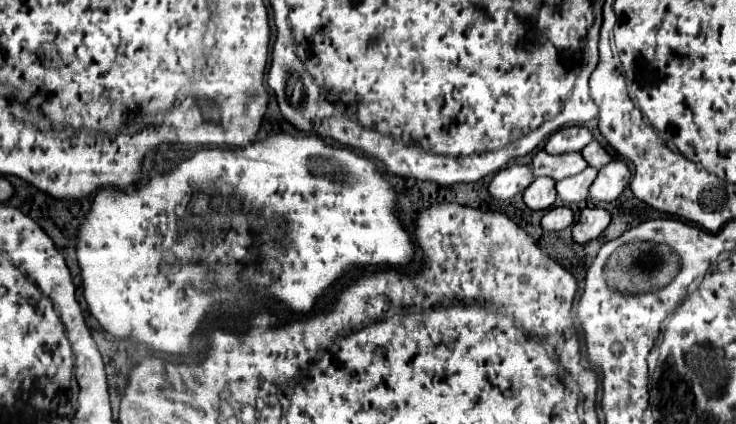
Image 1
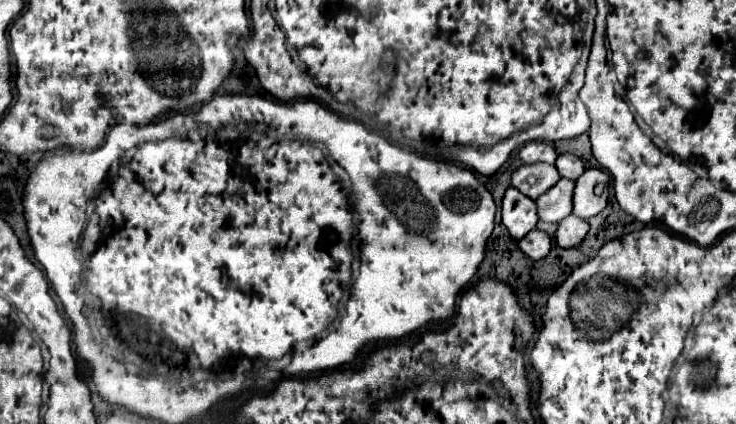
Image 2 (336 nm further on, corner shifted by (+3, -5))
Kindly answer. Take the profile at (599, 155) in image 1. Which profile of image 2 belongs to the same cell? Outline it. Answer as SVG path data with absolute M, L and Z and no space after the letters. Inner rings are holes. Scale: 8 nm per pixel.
M561 154L557 158L555 166L563 178L571 178L571 180L577 180L577 176L581 176L581 172L585 172L581 158L577 158L573 154Z

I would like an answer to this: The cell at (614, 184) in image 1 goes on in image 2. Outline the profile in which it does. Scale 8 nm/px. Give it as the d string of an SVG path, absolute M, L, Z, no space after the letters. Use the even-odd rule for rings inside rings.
M585 170L575 186L573 214L579 218L591 218L607 206L609 176L603 170Z

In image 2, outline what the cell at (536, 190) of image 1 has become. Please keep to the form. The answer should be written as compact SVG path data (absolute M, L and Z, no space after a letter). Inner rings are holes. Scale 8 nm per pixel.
M509 188L503 196L503 224L507 226L513 238L523 238L529 230L535 228L539 216L535 200L529 200L517 188Z

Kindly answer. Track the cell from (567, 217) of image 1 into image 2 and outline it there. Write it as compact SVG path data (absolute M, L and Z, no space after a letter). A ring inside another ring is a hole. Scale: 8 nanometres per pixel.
M531 230L529 234L525 234L525 238L519 240L519 248L533 260L545 258L549 248L551 248L551 238L547 232L541 230Z

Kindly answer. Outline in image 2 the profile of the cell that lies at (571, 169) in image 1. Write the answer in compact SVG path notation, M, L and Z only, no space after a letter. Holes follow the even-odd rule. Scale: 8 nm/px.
M527 164L513 172L511 186L525 196L537 200L543 192L553 188L561 180L555 164Z

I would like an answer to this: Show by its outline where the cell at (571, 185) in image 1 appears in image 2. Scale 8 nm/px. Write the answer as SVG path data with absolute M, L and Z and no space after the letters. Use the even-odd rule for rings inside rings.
M561 178L549 192L541 194L537 202L539 218L545 222L561 222L573 208L573 184L575 180Z

